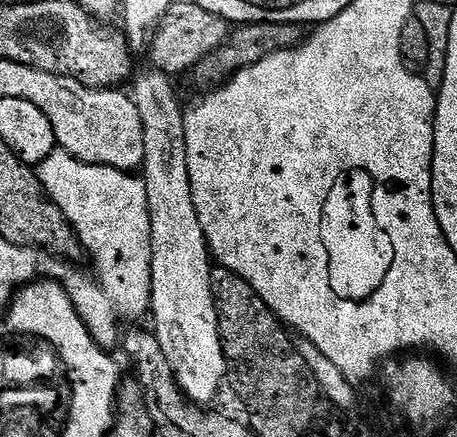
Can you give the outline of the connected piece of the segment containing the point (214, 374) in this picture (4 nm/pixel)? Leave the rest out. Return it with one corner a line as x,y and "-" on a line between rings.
147,69
142,75
137,74
130,83
130,94
142,117
144,130
144,166
142,178
148,194
150,225
152,226
152,302
150,319
156,322
154,334
162,345
162,353
170,361
176,374
181,391
196,405
208,405
208,402
226,383
228,362
220,340
218,313
212,296
213,260
210,258
208,242
198,221
198,209
194,209
192,190
190,189
190,169
186,165
186,125
185,108
180,108
180,99
176,96
176,87
165,72

